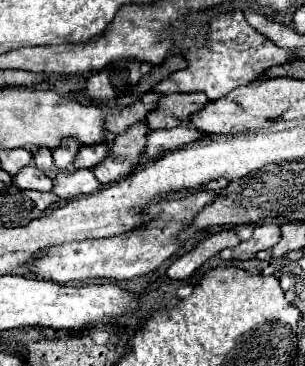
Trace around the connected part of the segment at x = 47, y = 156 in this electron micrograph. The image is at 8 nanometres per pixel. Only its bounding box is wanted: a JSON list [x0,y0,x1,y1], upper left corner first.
[30,147,52,171]

